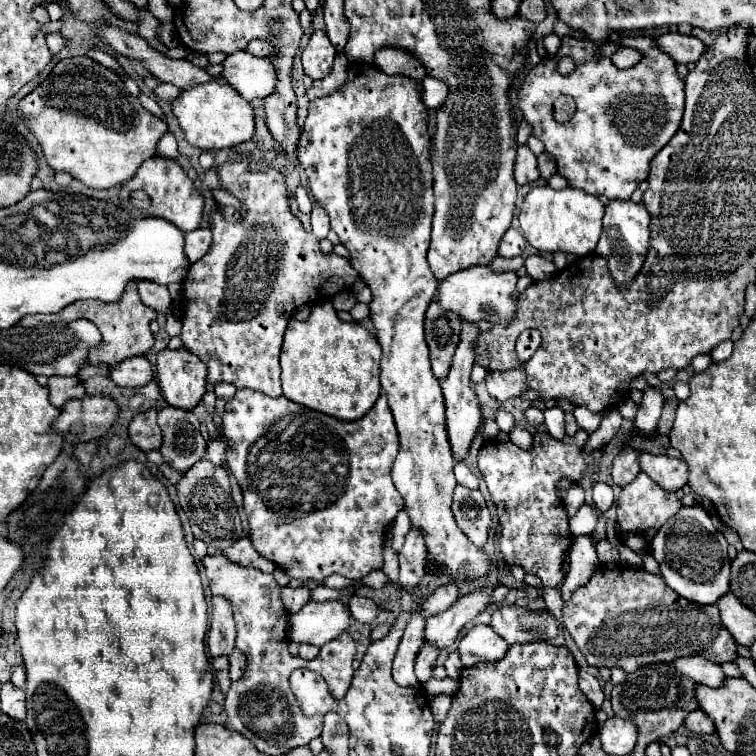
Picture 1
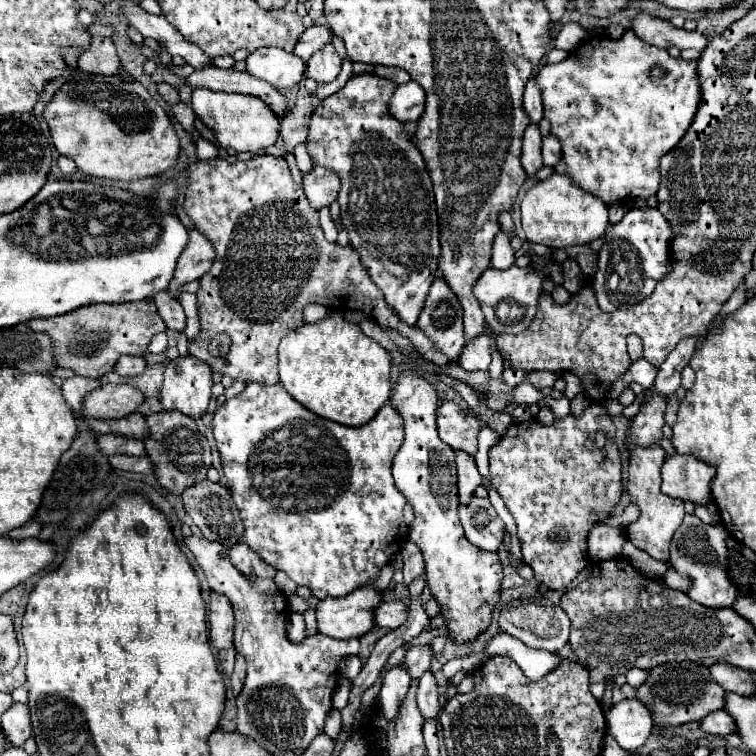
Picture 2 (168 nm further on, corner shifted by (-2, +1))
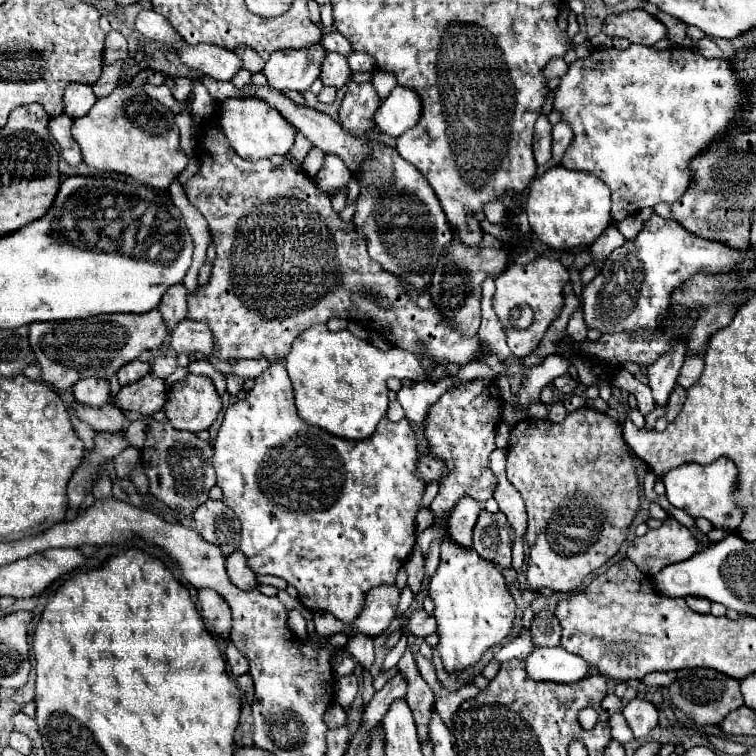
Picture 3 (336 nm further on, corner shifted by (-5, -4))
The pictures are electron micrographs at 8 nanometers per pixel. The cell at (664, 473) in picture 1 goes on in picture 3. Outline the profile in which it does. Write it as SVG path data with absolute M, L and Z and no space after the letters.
M719 458L713 464L681 464L665 474L667 498L675 508L685 510L691 518L707 518L715 528L735 532L743 520L743 510L733 494L737 488L737 466L729 458Z

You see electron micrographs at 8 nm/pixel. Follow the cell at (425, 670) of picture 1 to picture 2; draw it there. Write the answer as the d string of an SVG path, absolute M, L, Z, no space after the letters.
M426 671L422 673L422 677L418 679L418 707L422 709L422 715L428 717L436 717L438 713L438 683L434 677L434 671Z

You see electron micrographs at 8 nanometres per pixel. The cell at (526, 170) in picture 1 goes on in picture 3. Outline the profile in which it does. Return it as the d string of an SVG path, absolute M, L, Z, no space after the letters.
M545 114L539 116L539 120L535 122L535 136L533 136L533 154L537 164L545 164L547 160L551 160L551 124L547 120Z

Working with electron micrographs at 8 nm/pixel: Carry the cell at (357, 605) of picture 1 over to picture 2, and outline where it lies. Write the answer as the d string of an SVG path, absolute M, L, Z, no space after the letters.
M402 601L380 603L378 609L374 609L376 627L396 629L396 627L400 627L406 621L406 617L408 617L408 607Z

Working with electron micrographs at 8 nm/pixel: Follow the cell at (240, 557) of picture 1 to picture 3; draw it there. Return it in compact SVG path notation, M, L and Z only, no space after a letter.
M237 550L233 554L229 554L225 558L225 568L227 568L227 576L229 580L241 588L241 590L253 590L257 588L257 580L255 580L255 572L249 570L247 566L247 558Z

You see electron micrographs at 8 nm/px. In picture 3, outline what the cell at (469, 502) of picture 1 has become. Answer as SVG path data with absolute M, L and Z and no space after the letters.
M481 510L475 524L475 552L481 558L501 568L511 568L513 538L513 528L503 512L489 514L487 510Z

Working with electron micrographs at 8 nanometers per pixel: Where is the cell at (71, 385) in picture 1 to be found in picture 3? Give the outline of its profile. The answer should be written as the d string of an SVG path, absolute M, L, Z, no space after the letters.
M87 378L73 386L73 398L89 406L101 406L109 402L109 392L109 380L105 378Z

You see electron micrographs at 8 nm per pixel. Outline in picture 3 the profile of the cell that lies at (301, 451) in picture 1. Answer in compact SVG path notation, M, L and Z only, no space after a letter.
M273 362L269 370L265 370L261 376L255 378L253 388L247 392L247 396L235 404L231 404L225 412L223 424L217 432L215 444L213 444L213 466L217 474L217 486L223 490L223 504L229 506L237 518L241 520L241 544L239 550L245 554L247 564L255 574L271 574L283 578L287 584L291 584L299 592L299 602L309 608L311 612L329 612L341 622L351 622L361 614L361 606L365 606L365 594L381 584L393 584L399 568L407 562L411 548L415 546L415 516L421 508L423 494L425 494L425 482L417 478L417 442L413 428L407 420L401 422L391 422L383 418L373 432L371 438L361 440L361 442L351 442L343 440L337 436L331 436L323 432L321 428L305 424L295 410L293 402L293 390L291 390L291 380L285 372L285 366L279 362Z

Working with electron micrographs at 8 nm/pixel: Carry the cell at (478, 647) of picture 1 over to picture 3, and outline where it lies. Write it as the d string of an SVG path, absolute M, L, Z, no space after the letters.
M561 646L557 648L537 648L525 660L527 672L533 680L551 680L551 682L579 682L589 676L589 664L577 654L569 654Z

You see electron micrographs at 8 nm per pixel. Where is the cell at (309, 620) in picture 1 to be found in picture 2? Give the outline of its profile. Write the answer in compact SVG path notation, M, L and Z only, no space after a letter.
M358 587L346 597L324 599L316 607L318 631L336 639L362 637L374 627L374 609L380 603L380 591Z

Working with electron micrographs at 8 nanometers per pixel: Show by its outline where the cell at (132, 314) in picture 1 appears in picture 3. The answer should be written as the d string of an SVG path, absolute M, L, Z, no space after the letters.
M157 310L147 314L101 314L73 322L33 322L29 346L41 366L41 380L55 392L69 390L83 378L111 378L121 366L137 360L145 350L155 350L167 336L165 322Z

